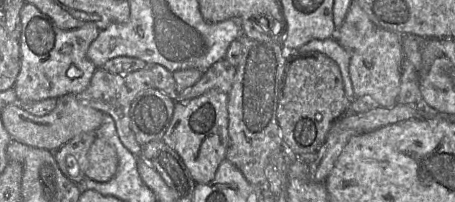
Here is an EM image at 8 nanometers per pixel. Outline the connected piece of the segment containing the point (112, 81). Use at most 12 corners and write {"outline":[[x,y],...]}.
{"outline":[[149,67],[126,74],[97,68],[74,95],[112,116],[122,144],[141,156],[129,113],[140,92],[154,89]]}

